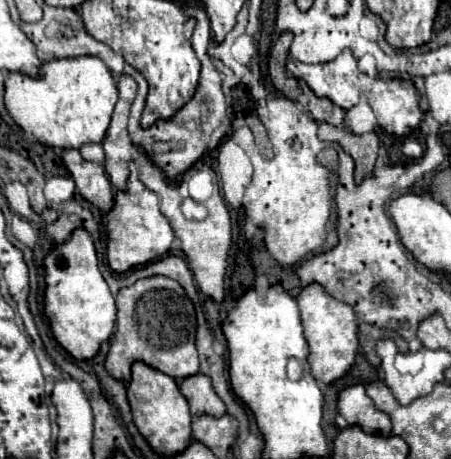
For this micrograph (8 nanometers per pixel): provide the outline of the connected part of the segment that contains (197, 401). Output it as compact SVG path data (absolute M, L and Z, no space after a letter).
M197 373L193 377L187 377L179 383L179 389L181 389L183 397L189 401L193 415L211 415L211 417L225 415L225 405L215 395L215 391L211 387L211 379L207 375Z

